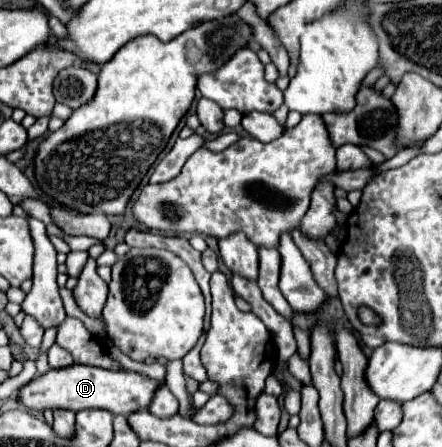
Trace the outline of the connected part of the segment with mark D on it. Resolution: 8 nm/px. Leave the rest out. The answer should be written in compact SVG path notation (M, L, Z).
M70 365L60 369L50 369L44 375L38 375L30 383L18 389L18 399L32 411L46 409L108 409L114 415L130 415L142 407L150 405L154 389L160 381L144 377L132 371L108 371L88 365Z

